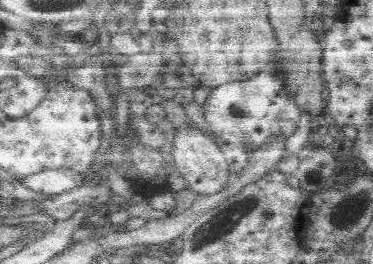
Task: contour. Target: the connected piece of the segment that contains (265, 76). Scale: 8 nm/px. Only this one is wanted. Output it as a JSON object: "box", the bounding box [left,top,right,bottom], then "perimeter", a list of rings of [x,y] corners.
{"box":[202,63,301,171],"perimeter":[[[270,63],[262,71],[246,81],[231,81],[213,88],[202,104],[205,108],[205,119],[211,126],[211,132],[216,137],[215,141],[220,145],[229,163],[231,171],[238,171],[246,165],[248,156],[242,148],[242,141],[250,138],[254,142],[264,142],[270,134],[286,134],[290,137],[297,129],[296,121],[301,114],[301,107],[297,104],[296,94],[289,88],[287,81],[284,81],[284,67],[280,63]]]}

